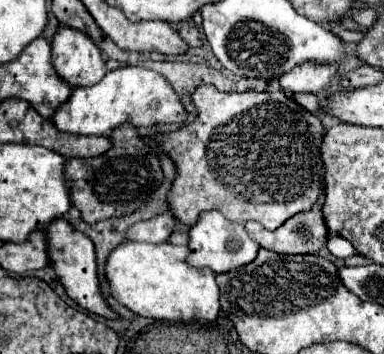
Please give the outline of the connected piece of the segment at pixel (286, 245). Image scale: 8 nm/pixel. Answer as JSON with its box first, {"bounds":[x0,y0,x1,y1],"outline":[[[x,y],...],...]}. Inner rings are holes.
{"bounds":[246,191,328,255],"outline":[[[320,191],[320,197],[310,211],[302,211],[290,217],[276,231],[268,231],[256,221],[248,221],[246,231],[250,239],[254,239],[260,247],[268,251],[284,255],[318,253],[328,241],[328,229],[322,217],[322,205],[324,205],[324,191]]]}

